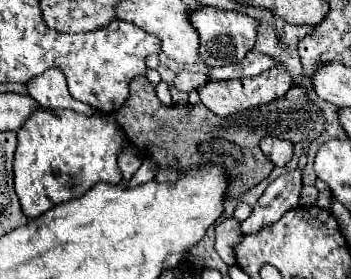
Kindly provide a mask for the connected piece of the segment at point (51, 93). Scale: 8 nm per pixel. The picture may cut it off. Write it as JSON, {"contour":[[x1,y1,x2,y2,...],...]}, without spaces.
{"contour":[[58,68,46,70,44,74,32,78,26,86,28,86,28,94,42,108,52,108,52,110,70,108,70,110,76,110,76,112,86,114,86,116,94,114,92,106,88,106,88,104,80,102,80,100,74,100,70,96,68,86,66,86,66,78,64,78,64,74]]}

